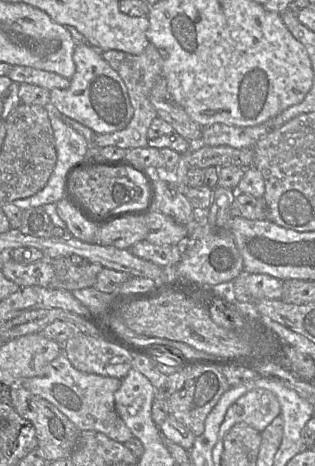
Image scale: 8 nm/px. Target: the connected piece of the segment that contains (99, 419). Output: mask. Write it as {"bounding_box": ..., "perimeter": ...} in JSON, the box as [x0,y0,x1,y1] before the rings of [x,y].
{"bounding_box":[19,345,134,443],"perimeter":[[[63,345],[62,352],[45,368],[43,375],[25,379],[19,385],[53,404],[79,431],[97,431],[120,443],[134,437],[115,408],[114,394],[119,389],[121,380],[75,369],[63,351]]]}

